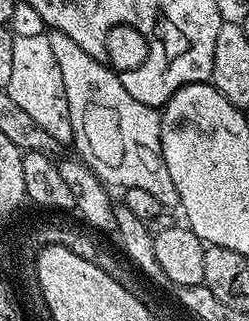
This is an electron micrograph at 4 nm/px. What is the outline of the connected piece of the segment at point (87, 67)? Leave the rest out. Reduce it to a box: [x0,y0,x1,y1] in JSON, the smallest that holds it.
[48,32,180,207]

